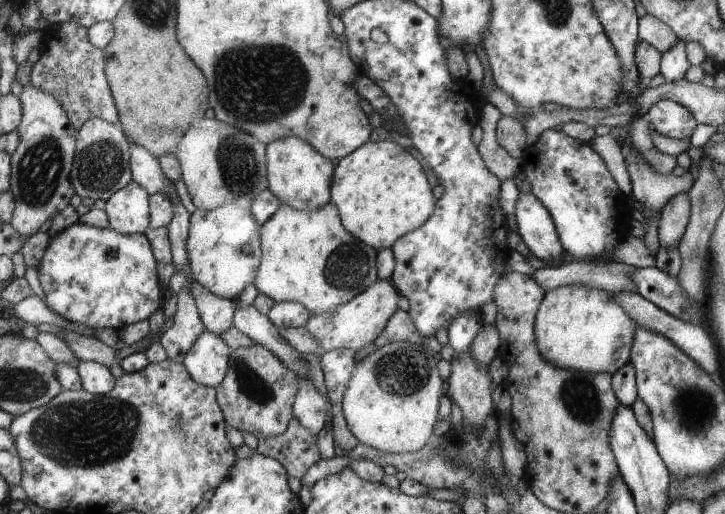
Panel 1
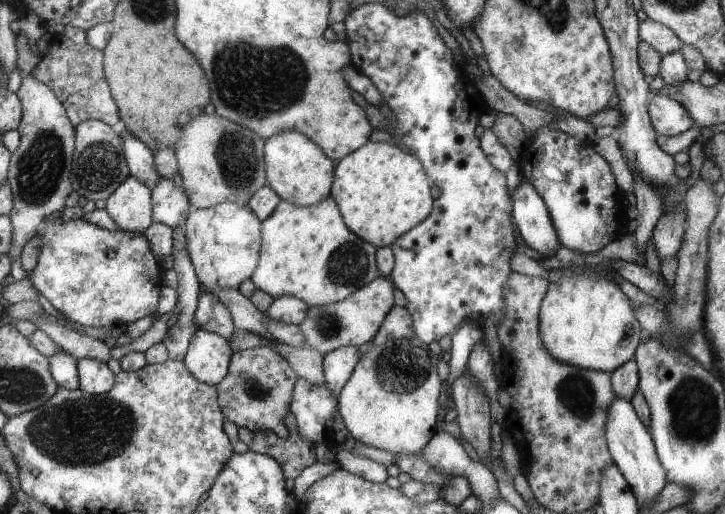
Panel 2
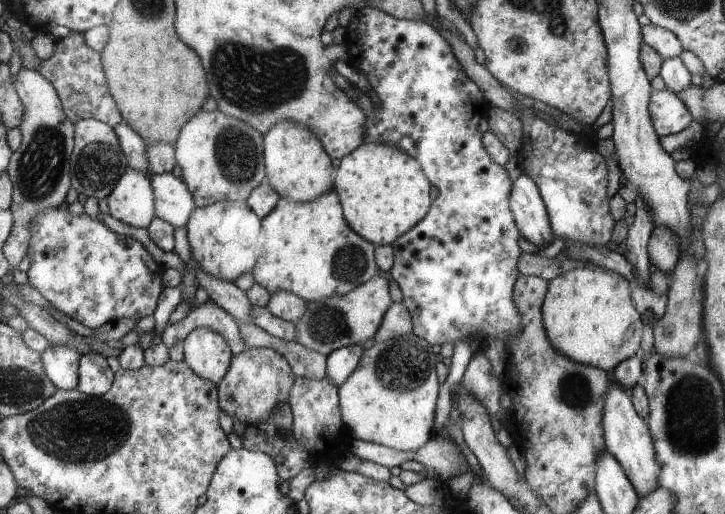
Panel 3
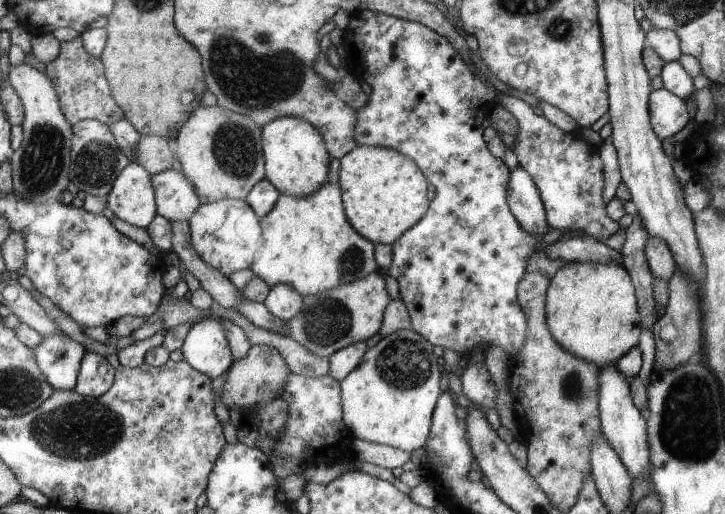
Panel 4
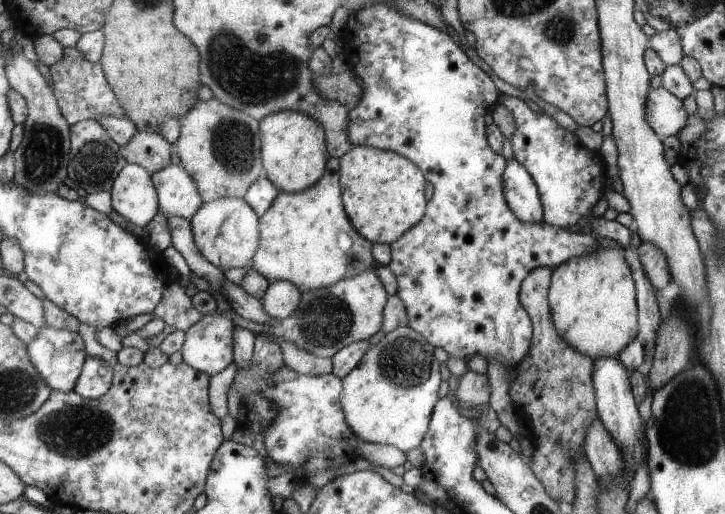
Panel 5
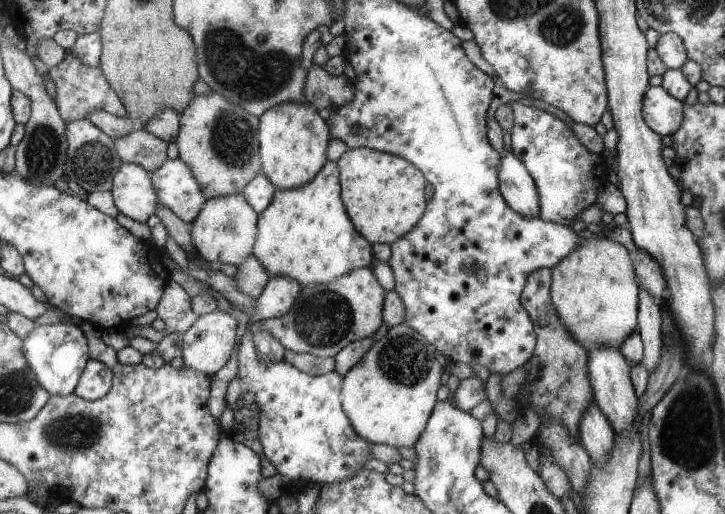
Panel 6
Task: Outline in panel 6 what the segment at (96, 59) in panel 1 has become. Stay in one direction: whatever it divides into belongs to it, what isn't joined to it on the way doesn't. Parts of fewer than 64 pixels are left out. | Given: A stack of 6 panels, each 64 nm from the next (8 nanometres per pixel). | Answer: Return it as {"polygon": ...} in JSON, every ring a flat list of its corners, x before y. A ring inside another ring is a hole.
{"polygon":[[67,51,61,62,48,69,48,75,55,86,55,102,58,103,59,114,67,122,85,119,86,116,97,111,103,111,116,117,126,116,125,107,111,90,103,71,98,66,85,66,79,58]]}

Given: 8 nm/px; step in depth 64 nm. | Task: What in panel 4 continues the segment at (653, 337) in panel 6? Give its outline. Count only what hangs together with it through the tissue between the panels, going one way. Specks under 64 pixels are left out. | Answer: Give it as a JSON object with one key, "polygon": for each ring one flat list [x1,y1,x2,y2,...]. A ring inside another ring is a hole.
{"polygon":[[637,215,632,216,631,224,624,231,624,242,618,253,622,266,627,270,634,285,641,324,650,328,655,320,655,310,653,309,655,301,653,300,653,278,645,255,648,234]]}

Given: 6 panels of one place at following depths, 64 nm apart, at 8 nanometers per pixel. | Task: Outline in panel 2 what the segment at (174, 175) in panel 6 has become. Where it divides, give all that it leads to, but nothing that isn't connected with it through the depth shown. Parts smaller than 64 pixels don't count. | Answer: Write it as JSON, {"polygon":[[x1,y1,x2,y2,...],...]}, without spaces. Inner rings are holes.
{"polygon":[[160,178,151,189,152,222,163,223,167,226,181,225,185,222,191,210,189,196,173,184,171,179]]}

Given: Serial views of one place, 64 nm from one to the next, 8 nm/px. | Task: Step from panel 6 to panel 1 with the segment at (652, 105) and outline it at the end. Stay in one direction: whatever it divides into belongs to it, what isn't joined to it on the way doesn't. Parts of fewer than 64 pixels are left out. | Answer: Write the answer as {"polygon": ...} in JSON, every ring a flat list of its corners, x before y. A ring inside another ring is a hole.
{"polygon":[[669,99,658,100,647,115,652,130,675,140,689,139,697,125,694,115,687,107]]}

